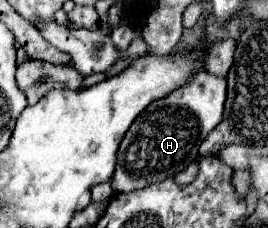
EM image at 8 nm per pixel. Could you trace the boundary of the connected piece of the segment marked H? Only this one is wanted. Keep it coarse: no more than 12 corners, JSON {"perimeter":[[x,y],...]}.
{"perimeter":[[201,70],[151,102],[109,180],[133,192],[173,178],[223,120],[225,78]]}

